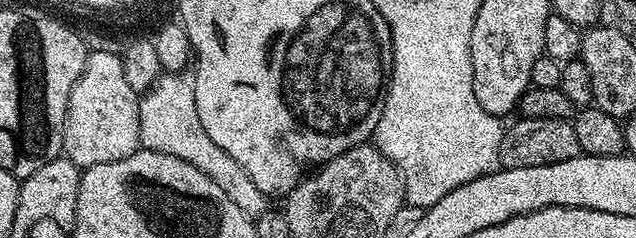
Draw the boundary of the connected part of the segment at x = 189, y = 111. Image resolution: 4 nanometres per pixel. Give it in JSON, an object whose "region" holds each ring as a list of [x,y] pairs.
{"region":[[[175,71],[164,72],[155,84],[142,94],[139,102],[139,118],[141,119],[141,135],[139,143],[142,148],[161,151],[165,155],[173,155],[177,159],[185,159],[185,163],[193,163],[197,171],[205,171],[241,211],[249,218],[260,217],[262,213],[268,212],[269,198],[267,194],[245,175],[245,167],[233,159],[233,155],[225,155],[213,139],[209,139],[209,134],[205,132],[205,127],[201,127],[201,118],[197,115],[197,103],[195,102],[195,87],[190,80],[187,81]]]}

